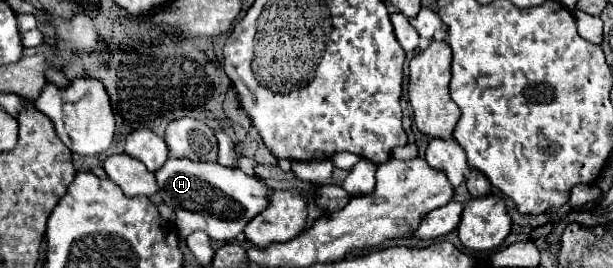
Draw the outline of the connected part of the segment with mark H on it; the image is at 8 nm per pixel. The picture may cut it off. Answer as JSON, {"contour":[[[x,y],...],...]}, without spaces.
{"contour":[[[169,157],[165,165],[155,173],[159,183],[159,195],[165,205],[177,213],[177,231],[183,237],[189,237],[193,231],[205,231],[211,239],[231,241],[235,239],[245,225],[257,217],[269,205],[271,189],[261,177],[245,175],[241,169],[229,169],[219,163],[203,163],[189,159]]]}

